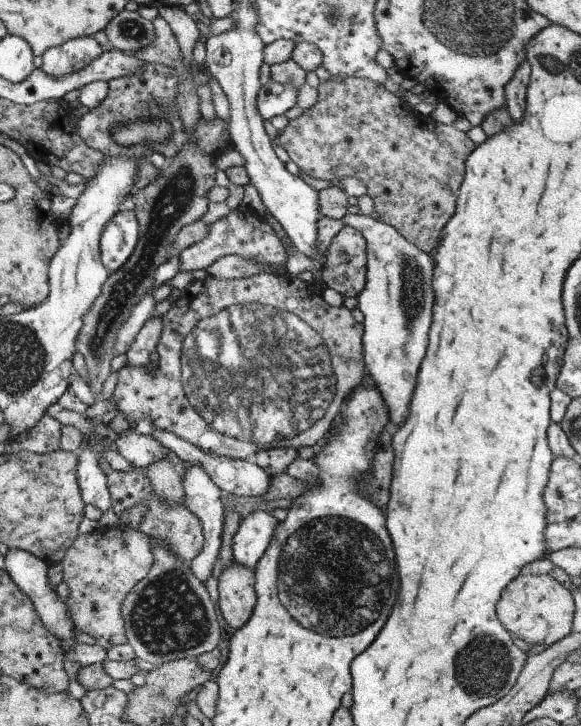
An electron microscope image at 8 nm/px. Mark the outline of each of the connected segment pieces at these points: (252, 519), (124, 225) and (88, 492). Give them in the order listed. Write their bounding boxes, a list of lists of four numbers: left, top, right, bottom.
[[230,511,279,568],[98,204,138,273],[77,449,111,512]]

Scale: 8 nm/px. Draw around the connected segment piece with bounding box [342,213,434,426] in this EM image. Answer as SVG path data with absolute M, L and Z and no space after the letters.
M361 213L344 217L344 224L358 230L365 238L366 274L356 306L363 314L364 370L373 379L391 424L397 426L405 420L417 366L427 346L427 328L434 299L433 260L383 220L375 220Z

